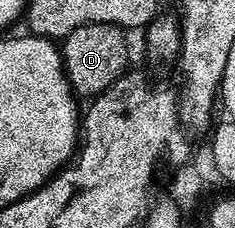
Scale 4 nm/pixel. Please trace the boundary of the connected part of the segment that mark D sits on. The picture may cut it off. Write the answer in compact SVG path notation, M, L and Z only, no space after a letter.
M88 22L75 32L71 32L60 43L61 60L65 64L65 75L69 78L69 86L73 89L74 95L81 100L92 100L102 94L109 86L114 86L126 73L129 62L129 42L125 39L126 31L112 22Z

